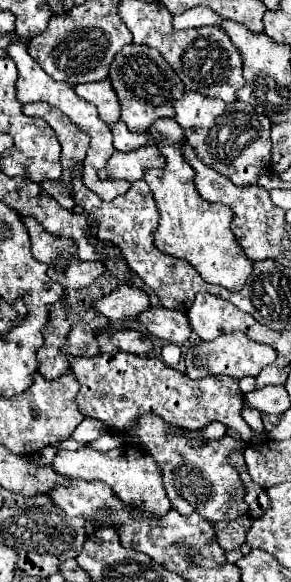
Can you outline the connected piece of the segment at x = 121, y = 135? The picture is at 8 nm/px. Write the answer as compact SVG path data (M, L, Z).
M117 122L117 124L113 124L113 144L115 144L115 150L119 150L119 152L133 152L133 150L137 150L137 148L141 148L141 146L151 146L151 144L155 144L155 140L153 140L153 136L149 134L149 130L145 130L145 132L137 132L137 134L133 134L133 130L129 130L127 126L125 126L125 122Z

